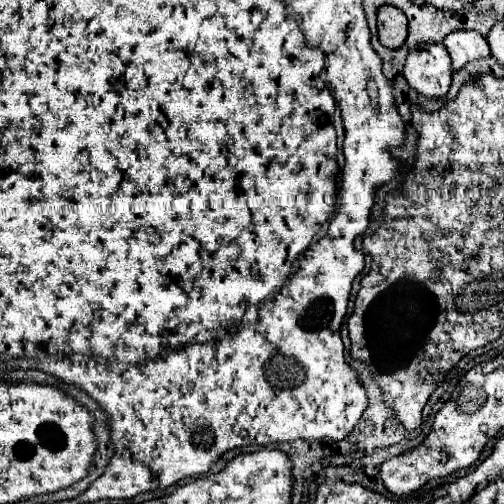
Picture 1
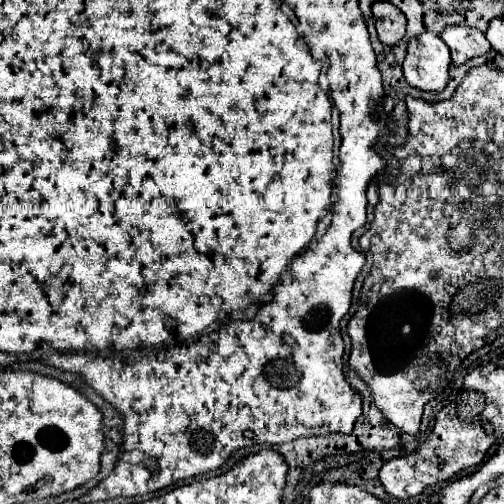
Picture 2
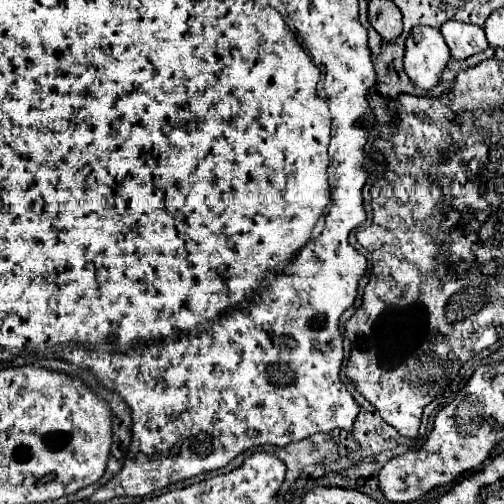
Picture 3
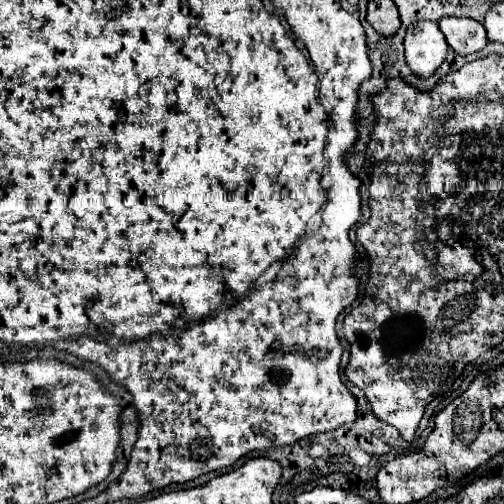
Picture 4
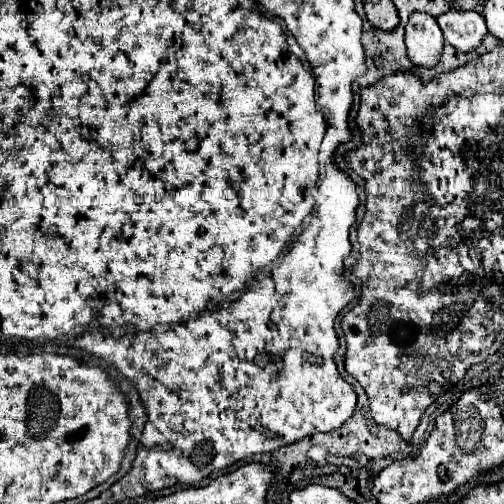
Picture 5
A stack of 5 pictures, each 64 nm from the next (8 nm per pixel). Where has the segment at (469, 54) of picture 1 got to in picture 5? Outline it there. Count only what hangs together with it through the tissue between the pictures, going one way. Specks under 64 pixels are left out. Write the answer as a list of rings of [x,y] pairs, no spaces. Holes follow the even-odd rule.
[[[452,10],[452,12],[440,14],[436,20],[444,32],[444,40],[462,52],[468,52],[480,46],[482,38],[488,32],[484,16],[478,12]]]

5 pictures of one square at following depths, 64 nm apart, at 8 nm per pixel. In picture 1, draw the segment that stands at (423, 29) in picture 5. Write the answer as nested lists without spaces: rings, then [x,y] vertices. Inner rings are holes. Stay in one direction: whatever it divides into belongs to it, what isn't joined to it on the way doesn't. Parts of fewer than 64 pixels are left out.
[[[418,44],[404,64],[404,78],[426,98],[442,98],[452,80],[450,56],[444,44]]]

